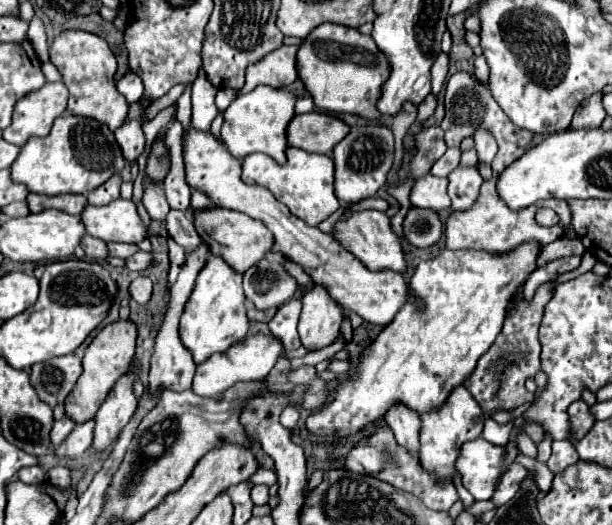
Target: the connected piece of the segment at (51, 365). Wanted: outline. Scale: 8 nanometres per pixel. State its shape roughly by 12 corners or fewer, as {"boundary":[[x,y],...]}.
{"boundary":[[75,354],[31,366],[31,386],[55,418],[81,372]]}

